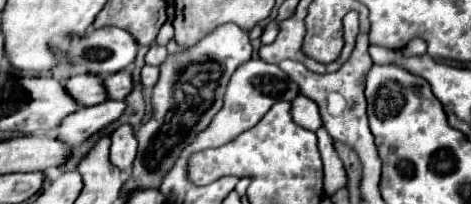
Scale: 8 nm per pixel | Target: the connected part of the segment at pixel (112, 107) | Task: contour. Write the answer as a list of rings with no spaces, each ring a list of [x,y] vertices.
[[[106,100],[96,106],[80,108],[78,112],[66,116],[58,128],[56,128],[56,138],[64,142],[66,146],[80,146],[86,138],[108,126],[112,120],[116,120],[124,112],[126,104],[124,102],[114,102]]]

